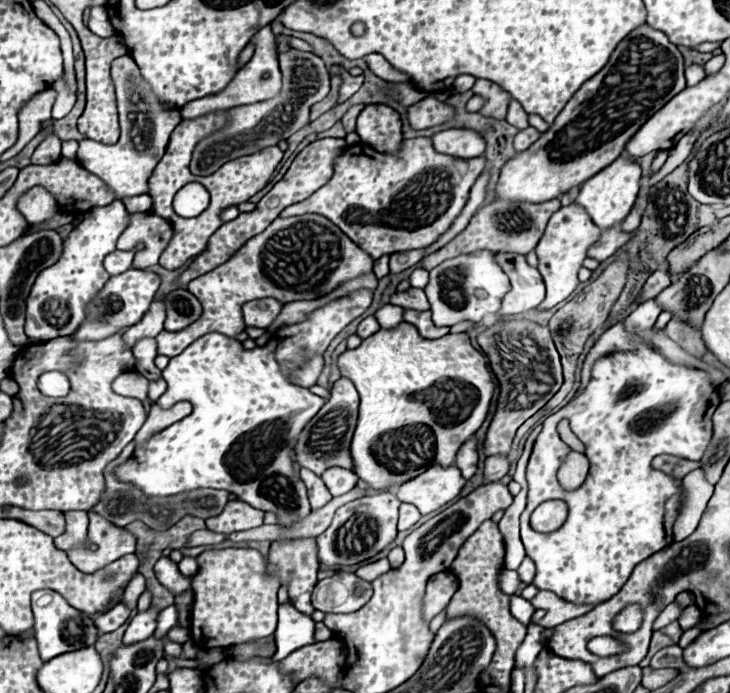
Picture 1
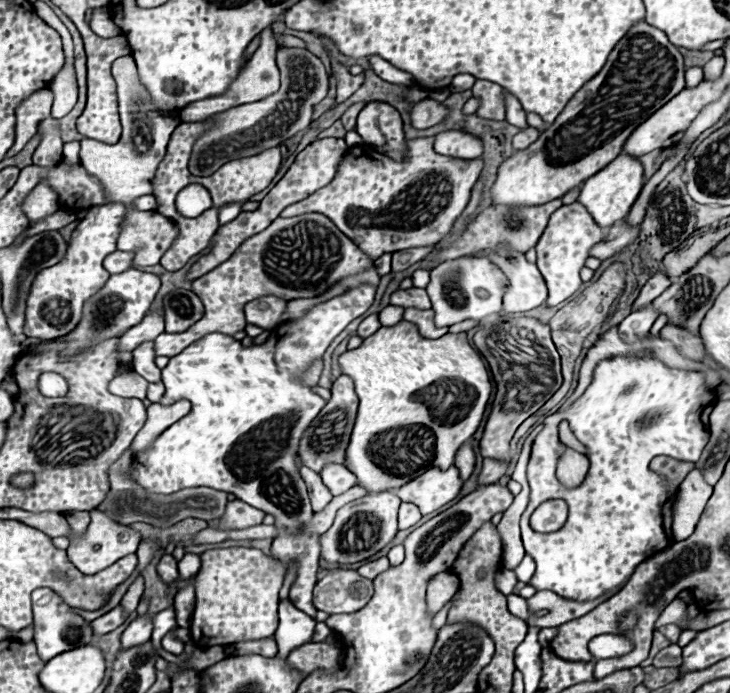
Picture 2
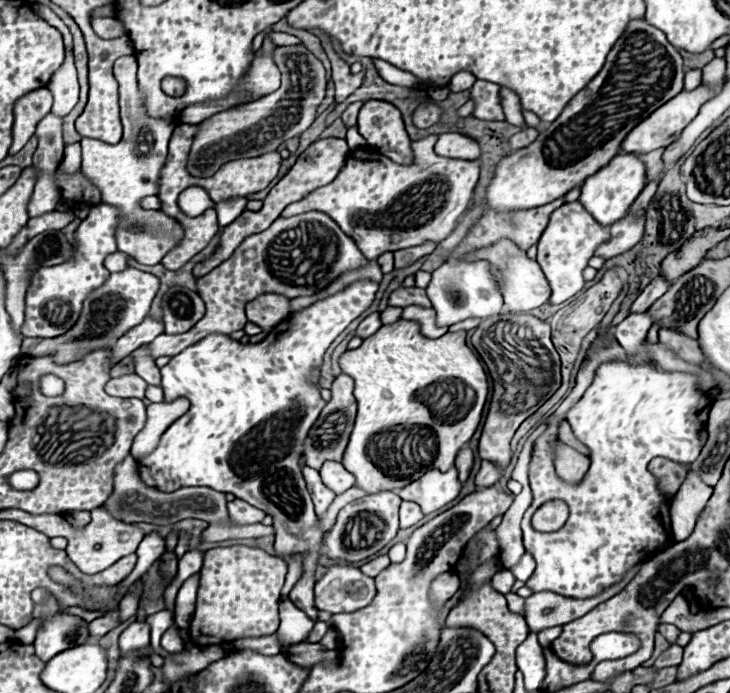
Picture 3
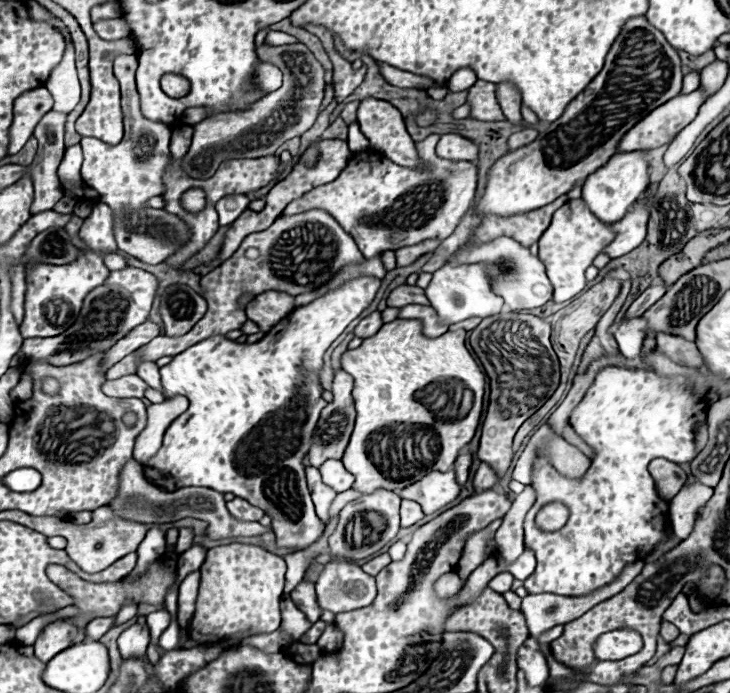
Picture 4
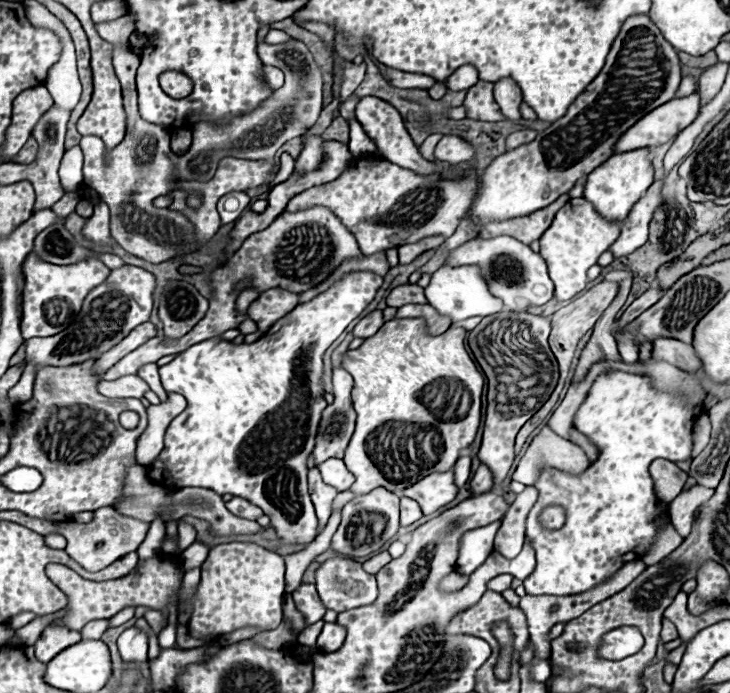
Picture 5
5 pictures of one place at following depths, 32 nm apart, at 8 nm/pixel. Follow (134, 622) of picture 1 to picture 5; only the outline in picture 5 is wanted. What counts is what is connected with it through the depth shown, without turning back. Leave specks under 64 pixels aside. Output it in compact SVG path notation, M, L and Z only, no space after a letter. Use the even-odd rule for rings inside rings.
M136 626L124 630L118 638L118 650L124 662L146 662L148 660L148 634Z

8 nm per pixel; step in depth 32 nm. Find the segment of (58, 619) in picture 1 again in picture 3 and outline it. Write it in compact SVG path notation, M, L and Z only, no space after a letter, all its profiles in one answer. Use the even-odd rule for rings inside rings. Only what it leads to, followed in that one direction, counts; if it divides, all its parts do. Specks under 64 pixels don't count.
M34 590L32 600L34 618L40 620L34 640L36 656L40 660L48 662L56 654L88 642L88 622L84 622L80 616L64 614L64 606L60 606L50 592Z

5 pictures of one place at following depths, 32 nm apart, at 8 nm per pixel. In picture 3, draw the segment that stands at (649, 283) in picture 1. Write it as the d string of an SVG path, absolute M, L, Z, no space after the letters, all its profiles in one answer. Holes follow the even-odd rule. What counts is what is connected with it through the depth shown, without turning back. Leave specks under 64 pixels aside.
M656 276L656 278L640 292L640 296L634 300L630 312L634 314L634 312L644 312L644 310L648 310L648 306L652 306L654 300L658 300L658 298L668 290L668 286L670 286L670 282L666 282L666 278Z

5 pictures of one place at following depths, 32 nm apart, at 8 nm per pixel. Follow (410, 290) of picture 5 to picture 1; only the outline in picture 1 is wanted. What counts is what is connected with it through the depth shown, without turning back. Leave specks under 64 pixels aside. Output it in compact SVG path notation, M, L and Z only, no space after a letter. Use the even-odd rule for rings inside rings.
M410 288L410 290L406 290L406 292L394 294L392 300L390 300L390 304L402 306L402 308L406 308L406 310L420 310L420 312L430 310L428 298L426 298L424 290L420 290L420 288Z

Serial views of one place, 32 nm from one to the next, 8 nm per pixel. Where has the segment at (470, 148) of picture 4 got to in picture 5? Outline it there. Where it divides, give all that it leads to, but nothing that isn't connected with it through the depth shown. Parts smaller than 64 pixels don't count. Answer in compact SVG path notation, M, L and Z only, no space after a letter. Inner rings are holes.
M448 134L438 142L434 156L438 160L446 160L450 164L468 162L470 158L474 158L474 148L468 142L462 142L462 138L454 138L452 134Z

